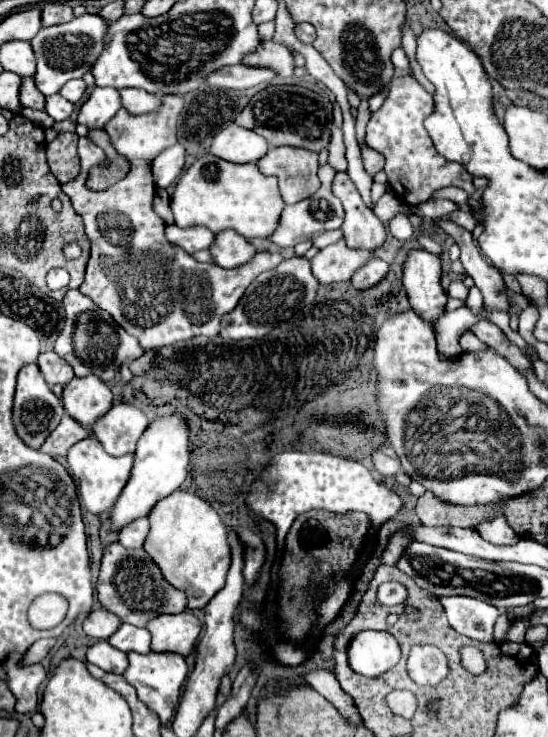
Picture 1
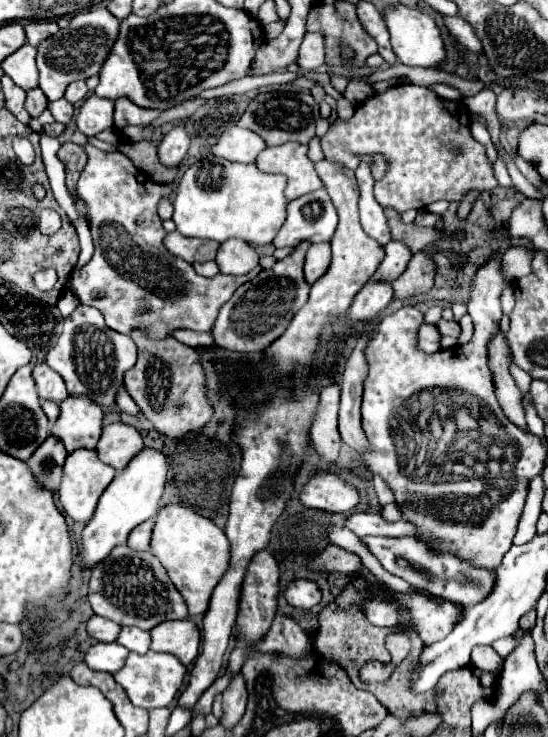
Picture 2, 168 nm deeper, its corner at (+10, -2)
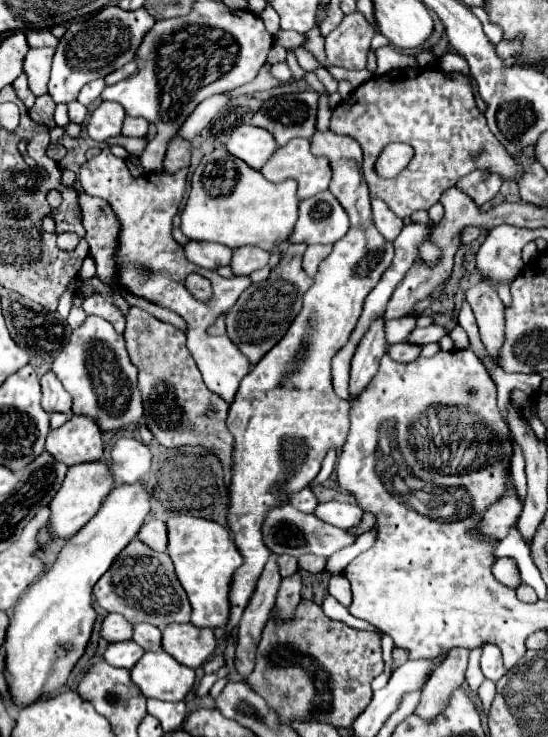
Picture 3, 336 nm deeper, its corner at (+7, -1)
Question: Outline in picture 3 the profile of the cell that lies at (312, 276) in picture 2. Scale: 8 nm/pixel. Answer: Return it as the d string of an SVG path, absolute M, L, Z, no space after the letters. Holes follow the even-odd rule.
M309 245L305 255L303 255L303 269L309 277L313 277L317 273L319 263L331 253L331 245Z

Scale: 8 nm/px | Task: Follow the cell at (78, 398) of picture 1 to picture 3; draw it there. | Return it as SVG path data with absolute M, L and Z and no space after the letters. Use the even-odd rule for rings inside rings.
M71 415L65 425L59 429L51 429L47 435L47 451L55 455L55 459L75 465L83 461L95 461L103 457L103 433L101 427L95 423L95 419L89 419L87 415Z

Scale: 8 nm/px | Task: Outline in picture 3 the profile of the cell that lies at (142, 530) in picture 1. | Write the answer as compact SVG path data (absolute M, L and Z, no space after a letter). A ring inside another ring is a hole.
M151 519L141 527L141 531L137 533L137 539L143 541L153 551L165 551L167 549L167 527L159 519Z

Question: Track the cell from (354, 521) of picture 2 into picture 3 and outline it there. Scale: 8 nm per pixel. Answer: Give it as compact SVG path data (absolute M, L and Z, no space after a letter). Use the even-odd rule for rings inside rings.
M319 503L319 511L315 513L319 519L335 525L335 527L343 527L343 529L353 529L361 523L363 519L363 509L357 505L349 505L349 503Z

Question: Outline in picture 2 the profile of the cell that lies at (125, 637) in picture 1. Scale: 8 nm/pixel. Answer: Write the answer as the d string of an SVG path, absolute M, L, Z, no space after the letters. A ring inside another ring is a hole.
M122 628L118 642L124 644L128 650L138 652L138 654L146 654L150 650L150 632L140 630L140 628Z

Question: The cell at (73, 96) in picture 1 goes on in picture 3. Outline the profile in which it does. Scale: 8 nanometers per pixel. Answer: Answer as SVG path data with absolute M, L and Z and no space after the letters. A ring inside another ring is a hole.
M95 79L95 81L87 83L87 85L81 89L81 93L79 93L77 101L79 101L79 103L83 103L83 105L93 103L93 101L95 101L95 99L101 95L103 87L105 87L105 81L103 81L103 79Z

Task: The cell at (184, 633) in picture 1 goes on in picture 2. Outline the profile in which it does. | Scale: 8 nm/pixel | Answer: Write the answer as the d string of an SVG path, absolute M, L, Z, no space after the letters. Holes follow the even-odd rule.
M170 620L150 630L152 650L174 654L184 666L190 666L200 650L200 630L192 620Z

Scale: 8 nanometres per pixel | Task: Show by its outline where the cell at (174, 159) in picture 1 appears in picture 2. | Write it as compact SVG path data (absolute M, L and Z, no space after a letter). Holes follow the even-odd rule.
M182 124L174 126L160 142L158 156L166 166L178 166L190 148L190 134Z

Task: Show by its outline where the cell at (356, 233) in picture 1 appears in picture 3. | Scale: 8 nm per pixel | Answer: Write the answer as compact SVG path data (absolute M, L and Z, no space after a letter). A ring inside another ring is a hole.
M317 131L311 139L311 151L329 159L333 171L329 191L347 211L351 225L333 245L331 255L319 265L315 283L303 297L303 309L293 319L285 337L241 381L229 407L227 427L235 437L235 445L227 527L243 557L243 565L235 571L231 581L231 611L225 625L227 637L239 623L255 591L255 583L271 557L271 549L265 545L261 531L267 513L289 503L287 495L309 487L327 451L341 449L347 439L351 405L339 399L331 387L331 359L347 343L367 293L379 283L393 259L393 243L379 235L371 219L369 187L359 171L359 145L331 131Z

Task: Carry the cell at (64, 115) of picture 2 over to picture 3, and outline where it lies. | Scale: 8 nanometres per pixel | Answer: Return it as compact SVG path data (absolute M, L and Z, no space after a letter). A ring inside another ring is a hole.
M71 101L69 105L69 119L73 121L73 123L83 123L85 121L85 113L87 113L87 107L85 105L81 105L79 101Z

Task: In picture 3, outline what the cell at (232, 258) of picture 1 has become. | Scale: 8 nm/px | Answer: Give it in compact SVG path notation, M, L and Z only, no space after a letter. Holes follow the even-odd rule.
M243 245L233 251L231 269L235 275L251 275L253 271L265 267L267 261L269 261L269 251L253 245Z

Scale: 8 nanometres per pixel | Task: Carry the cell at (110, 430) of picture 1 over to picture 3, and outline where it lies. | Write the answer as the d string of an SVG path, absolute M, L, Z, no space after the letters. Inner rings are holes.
M119 437L111 447L111 471L117 483L145 479L151 465L151 451L135 437Z

